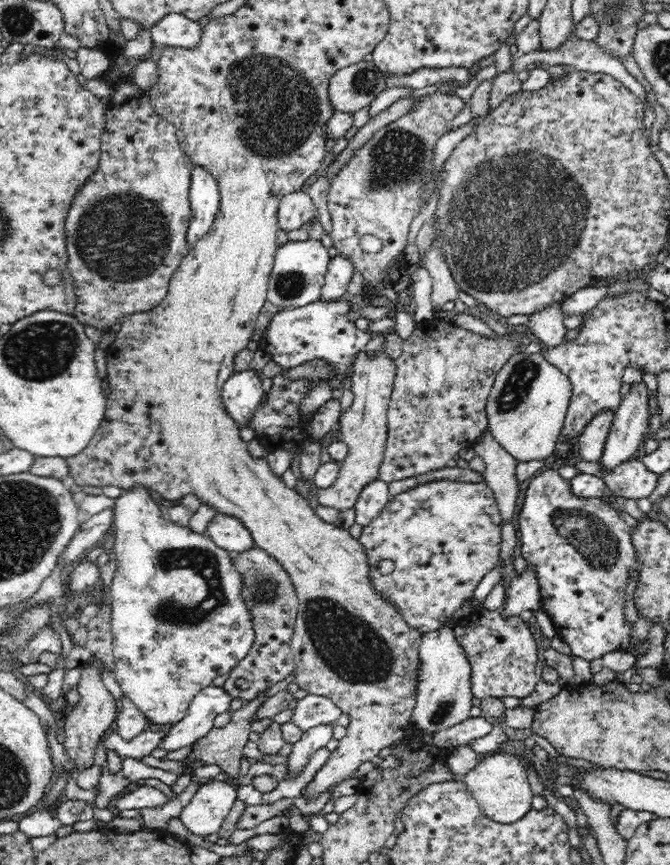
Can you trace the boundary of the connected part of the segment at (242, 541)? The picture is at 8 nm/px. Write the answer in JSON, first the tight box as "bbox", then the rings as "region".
{"bbox":[204,513,256,554],"region":[[[218,513],[206,525],[204,534],[231,554],[241,553],[256,546],[250,531],[235,515]]]}

